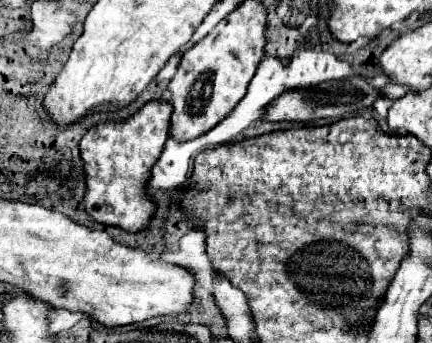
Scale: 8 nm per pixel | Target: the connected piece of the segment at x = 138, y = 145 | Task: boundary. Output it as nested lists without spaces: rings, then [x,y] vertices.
[[[149,101],[127,119],[105,121],[87,129],[79,143],[79,149],[87,179],[85,209],[93,217],[93,221],[103,225],[115,225],[125,231],[141,231],[147,227],[155,205],[145,195],[145,183],[169,135],[171,113],[171,103]]]

